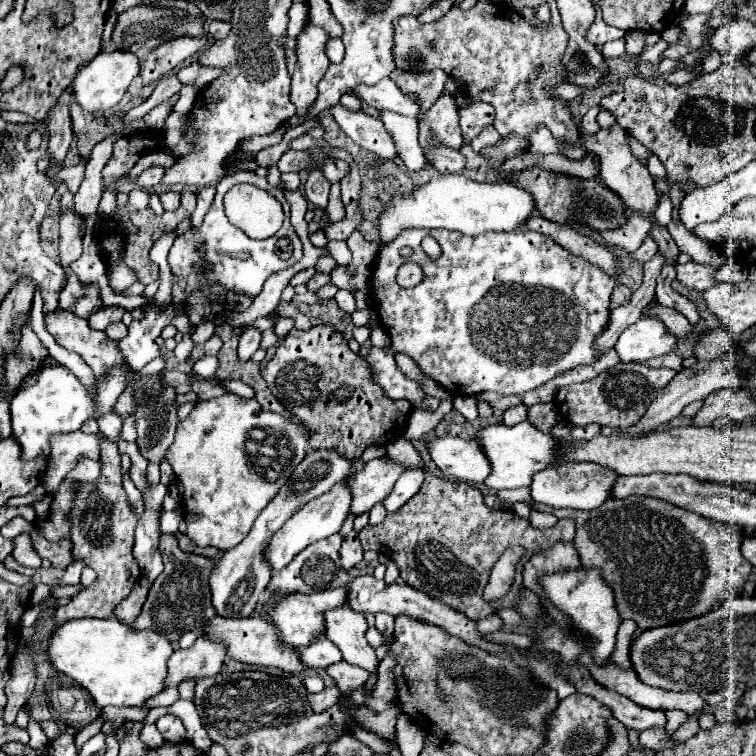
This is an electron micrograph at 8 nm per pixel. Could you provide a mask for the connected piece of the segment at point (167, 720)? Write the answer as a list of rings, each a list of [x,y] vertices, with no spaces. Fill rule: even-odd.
[[[162,715],[156,721],[156,727],[166,741],[172,741],[172,743],[184,743],[186,741],[186,729],[184,729],[182,721],[174,715]]]

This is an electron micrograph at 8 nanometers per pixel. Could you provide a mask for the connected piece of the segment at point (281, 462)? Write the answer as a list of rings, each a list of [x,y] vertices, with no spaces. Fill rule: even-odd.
[[[224,393],[222,397],[200,401],[188,419],[178,423],[174,443],[166,451],[166,459],[172,465],[174,475],[184,485],[182,505],[188,525],[186,535],[200,547],[216,547],[220,551],[236,547],[248,535],[262,509],[288,481],[294,467],[298,467],[308,453],[310,435],[312,429],[308,429],[302,421],[290,421],[278,413],[266,411],[256,399]]]

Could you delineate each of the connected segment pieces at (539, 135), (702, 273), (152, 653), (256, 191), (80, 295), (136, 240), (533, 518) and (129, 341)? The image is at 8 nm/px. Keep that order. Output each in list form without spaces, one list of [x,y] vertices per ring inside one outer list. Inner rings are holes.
[[[540,127],[538,131],[532,133],[528,151],[532,151],[532,153],[542,153],[542,155],[546,155],[546,153],[556,153],[556,155],[560,155],[560,153],[564,151],[564,147],[566,147],[566,145],[562,145],[546,127]]]
[[[692,261],[686,265],[676,265],[676,279],[688,289],[696,289],[696,291],[704,291],[708,287],[708,275],[712,273],[716,273],[714,267],[698,265]]]
[[[70,619],[62,623],[44,649],[56,671],[80,683],[94,699],[99,715],[106,705],[142,705],[164,689],[172,645],[154,631],[134,631],[116,619]]]
[[[238,183],[224,195],[226,217],[232,225],[242,229],[250,239],[264,239],[274,235],[282,226],[284,213],[282,206],[268,191],[252,185]],[[258,215],[258,231],[256,231]]]
[[[68,275],[66,287],[60,293],[60,309],[72,311],[74,315],[88,319],[102,307],[98,285],[82,285],[76,275]]]
[[[182,191],[182,203],[176,211],[154,215],[154,211],[146,207],[142,211],[136,211],[130,217],[130,221],[138,231],[126,237],[124,263],[128,263],[132,271],[136,271],[136,277],[140,283],[148,285],[158,279],[158,265],[150,261],[148,253],[152,245],[160,239],[160,235],[170,231],[170,223],[180,223],[184,219],[186,207],[194,207],[194,205],[196,205],[196,193]]]
[[[532,511],[528,520],[533,527],[538,529],[553,527],[558,522],[558,519],[554,515],[540,511]]]
[[[174,305],[168,307],[146,307],[142,321],[132,321],[130,333],[118,341],[118,351],[122,351],[124,367],[138,373],[148,361],[158,357],[158,345],[154,339],[170,323],[174,315]]]

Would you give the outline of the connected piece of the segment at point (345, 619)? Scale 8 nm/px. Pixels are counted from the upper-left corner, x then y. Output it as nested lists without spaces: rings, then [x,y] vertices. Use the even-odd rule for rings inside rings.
[[[346,603],[324,613],[326,639],[330,639],[344,655],[344,661],[374,671],[378,661],[374,649],[368,645],[364,633],[368,629],[366,617],[358,611],[352,611]]]

